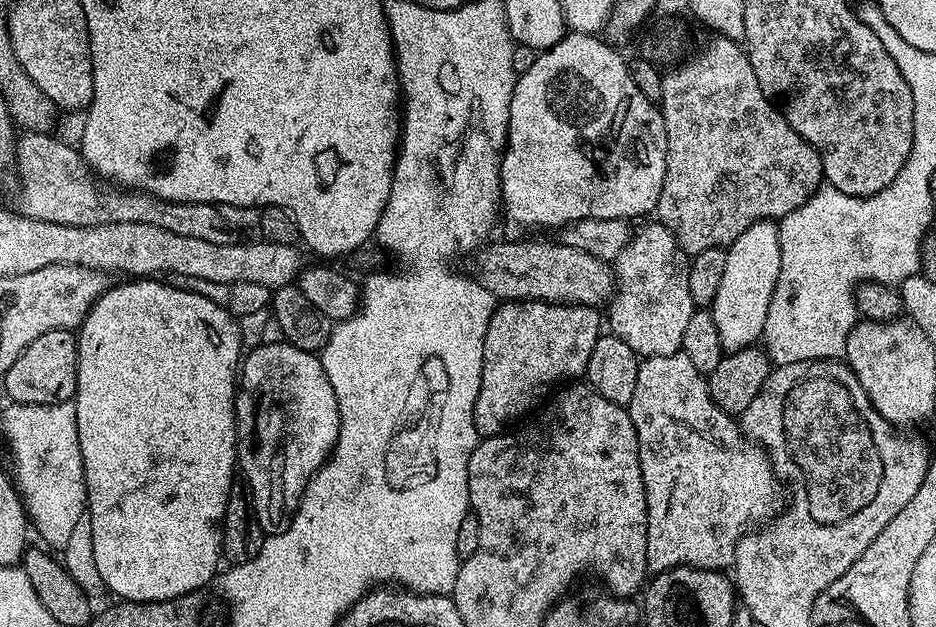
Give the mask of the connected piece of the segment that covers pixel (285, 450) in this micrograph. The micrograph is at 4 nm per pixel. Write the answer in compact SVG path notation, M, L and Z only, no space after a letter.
M257 343L252 353L245 355L238 372L236 394L236 454L238 468L252 494L254 510L265 534L281 532L292 525L300 500L314 473L328 461L332 448L338 442L340 411L334 386L326 378L319 355L298 346Z

